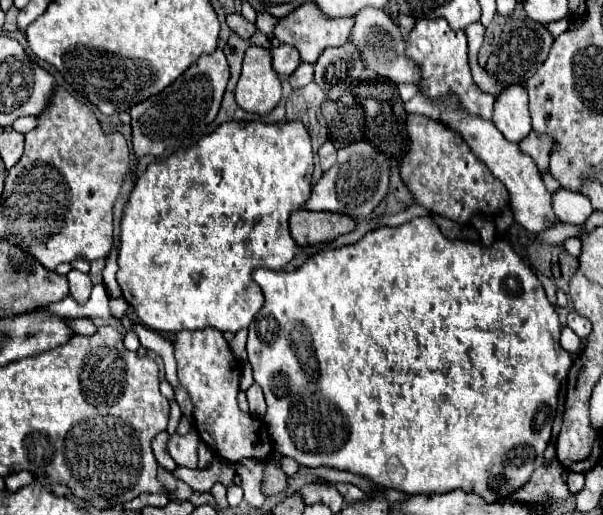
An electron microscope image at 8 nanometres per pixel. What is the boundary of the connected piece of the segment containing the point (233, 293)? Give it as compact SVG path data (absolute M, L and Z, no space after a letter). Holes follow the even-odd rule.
M246 120L224 122L224 124L220 124L212 134L204 136L198 144L194 145L196 146L192 145L190 146L192 148L188 148L188 150L178 150L178 152L174 152L172 156L168 156L168 158L162 160L162 162L152 162L152 164L148 164L148 168L144 170L144 174L136 180L136 186L134 186L134 190L132 190L132 194L130 194L130 198L128 198L128 202L126 202L126 206L124 206L124 216L122 216L122 224L120 224L120 228L122 228L122 232L120 232L120 248L118 248L118 266L120 266L120 270L118 270L116 276L118 276L118 284L120 284L120 288L122 288L124 300L128 300L128 302L132 304L132 308L136 310L140 322L142 322L144 326L156 330L156 332L172 332L172 334L176 334L176 332L180 332L180 330L202 330L202 328L208 328L208 326L212 326L212 328L216 328L216 330L220 330L220 332L226 332L226 330L230 330L230 332L238 332L240 328L248 328L248 324L254 320L254 316L258 314L258 310L260 310L262 304L264 304L264 296L262 296L262 292L256 288L256 282L252 282L252 270L256 270L256 268L282 270L286 264L290 264L290 260L294 258L294 252L296 252L298 246L310 246L310 244L318 244L318 242L332 242L334 238L352 232L354 226L356 226L356 222L354 222L352 218L344 216L344 214L334 214L334 212L310 212L310 210L302 208L302 204L304 204L304 200L308 200L308 194L310 194L310 188L312 188L312 184L310 184L310 176L312 176L314 156L312 156L310 134L308 134L308 130L304 128L304 124L302 124L300 120L282 122L282 124L266 124L266 122L258 122L258 120L252 120L252 122L246 122ZM292 212L294 212L294 218L292 218L292 234L290 234L290 230L288 230L288 218L290 218Z

